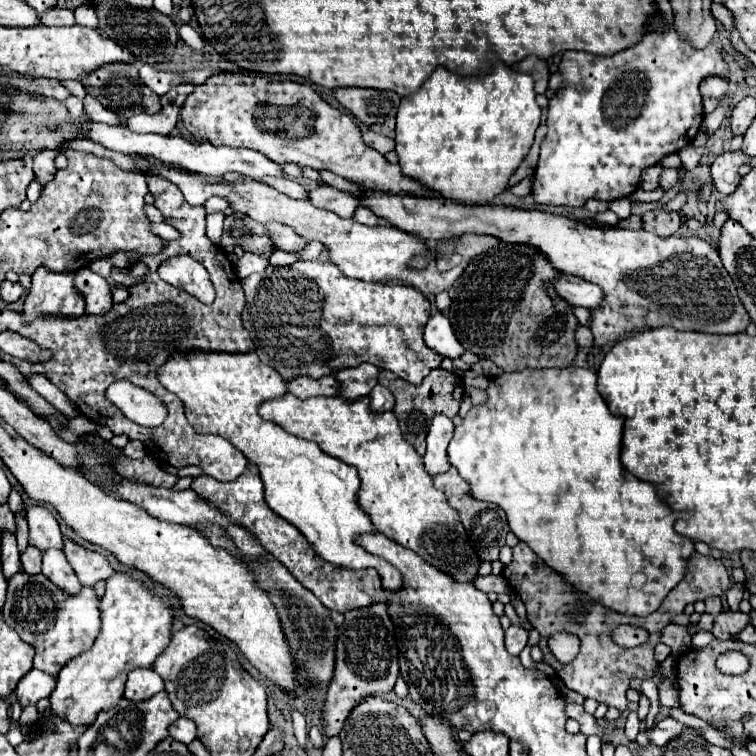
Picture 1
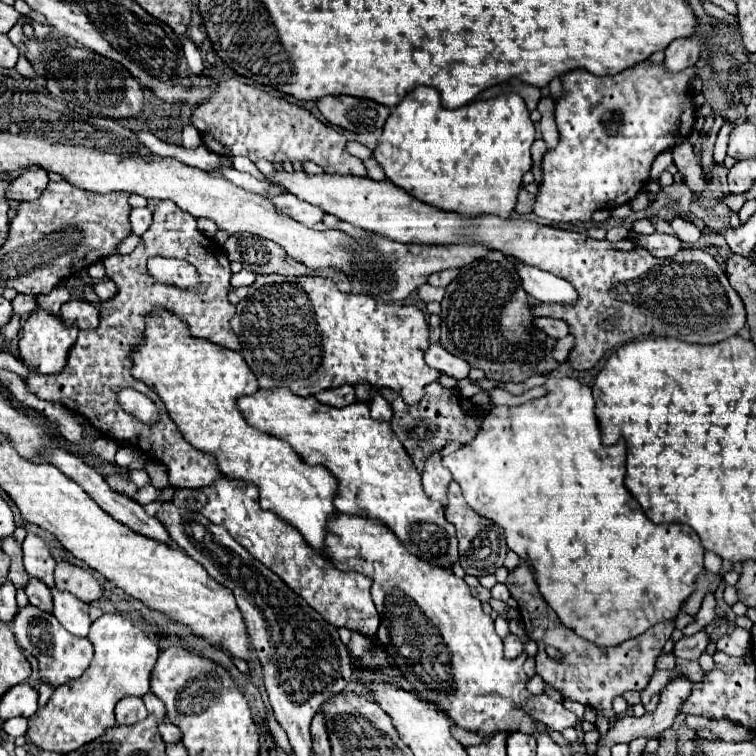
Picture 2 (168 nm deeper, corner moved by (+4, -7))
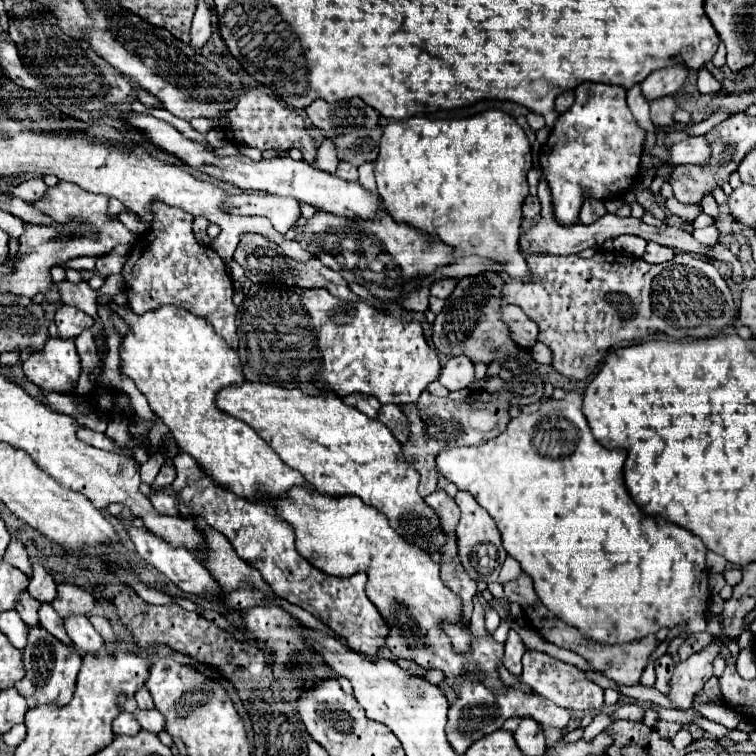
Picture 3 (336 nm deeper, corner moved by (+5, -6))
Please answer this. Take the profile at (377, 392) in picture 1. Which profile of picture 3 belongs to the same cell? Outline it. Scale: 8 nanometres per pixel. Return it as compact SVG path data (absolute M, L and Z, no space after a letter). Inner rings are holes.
M386 404L380 408L380 414L378 414L378 420L384 422L388 426L388 430L394 434L394 438L404 444L408 440L408 434L410 434L410 424L408 424L408 418L406 414L396 406L396 404Z

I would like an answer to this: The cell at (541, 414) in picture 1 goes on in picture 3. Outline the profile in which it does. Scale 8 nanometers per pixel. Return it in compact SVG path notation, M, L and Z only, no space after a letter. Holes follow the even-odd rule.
M568 392L566 398L560 402L550 400L534 414L520 414L518 418L512 418L508 428L490 442L484 442L480 446L470 446L470 448L442 450L436 456L438 472L448 482L456 484L458 490L470 492L474 496L474 500L494 518L494 522L500 530L500 536L502 536L504 550L512 558L516 558L520 562L522 570L534 580L534 588L536 588L536 594L542 600L542 604L548 606L548 610L552 614L556 614L560 620L578 628L586 638L592 638L602 644L624 644L624 642L646 638L648 634L656 634L660 628L672 630L680 624L686 624L688 634L706 630L706 616L704 614L706 614L706 606L710 600L710 590L708 590L708 572L704 572L704 570L706 570L708 548L704 546L704 542L696 534L688 532L686 528L678 528L676 524L664 522L660 516L648 516L634 504L634 500L630 498L630 494L624 486L624 476L622 476L622 466L624 466L628 452L622 448L606 450L604 446L600 446L594 440L590 426L588 426L580 408L582 408L582 396L576 392Z

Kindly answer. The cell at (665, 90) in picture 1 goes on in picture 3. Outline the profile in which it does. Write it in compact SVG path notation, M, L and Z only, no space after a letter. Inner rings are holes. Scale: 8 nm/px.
M580 84L574 90L574 96L576 96L574 104L570 106L568 112L564 112L556 120L548 140L540 148L540 168L552 192L554 218L560 224L576 224L580 208L586 198L596 198L596 200L622 198L624 192L634 184L634 178L640 172L640 156L642 156L644 138L646 138L646 132L636 124L626 104L624 88L606 84L600 88L600 94L596 94L596 84Z

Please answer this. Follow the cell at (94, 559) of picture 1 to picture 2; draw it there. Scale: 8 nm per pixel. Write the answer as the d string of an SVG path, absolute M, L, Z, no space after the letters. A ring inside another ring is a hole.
M67 561L57 563L55 583L59 589L73 593L75 597L79 597L85 603L91 603L103 595L103 589L101 589L99 581L91 575L91 571L71 565Z

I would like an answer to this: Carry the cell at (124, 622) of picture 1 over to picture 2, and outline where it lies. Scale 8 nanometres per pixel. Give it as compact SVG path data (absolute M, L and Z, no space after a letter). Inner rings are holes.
M103 613L97 621L93 621L91 631L89 631L89 641L95 643L95 657L91 665L83 671L79 679L73 679L71 683L65 683L63 687L57 687L49 703L39 709L31 719L29 719L29 737L39 749L47 751L57 751L57 753L69 753L79 749L81 745L89 743L91 739L97 739L103 735L107 727L113 727L113 709L115 703L123 695L145 695L149 691L149 675L153 671L153 665L159 655L159 647L155 641L151 641L141 629L137 629L125 615L121 613Z

